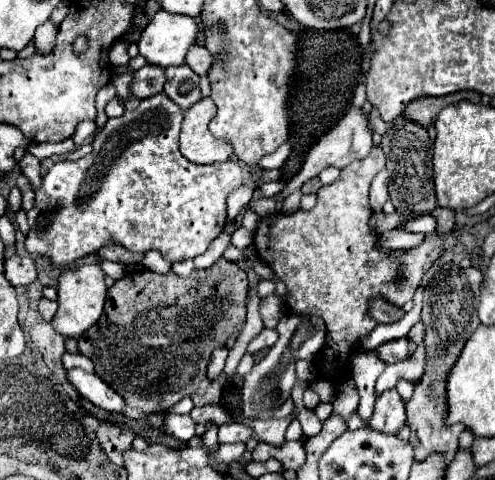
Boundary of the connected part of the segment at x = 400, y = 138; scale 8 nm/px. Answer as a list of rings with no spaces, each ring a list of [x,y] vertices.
[[[400,114],[400,116],[394,118],[394,120],[390,120],[390,122],[388,122],[388,128],[390,128],[390,130],[386,130],[386,134],[382,134],[382,144],[380,144],[380,148],[382,148],[384,154],[386,154],[386,168],[388,168],[388,172],[392,174],[392,176],[390,176],[390,184],[388,184],[388,194],[390,194],[390,200],[392,200],[392,204],[394,204],[396,212],[404,216],[404,224],[402,224],[402,228],[404,228],[406,222],[414,220],[414,216],[418,216],[418,214],[432,214],[432,212],[436,210],[436,206],[438,206],[438,204],[436,204],[436,194],[434,194],[434,176],[432,176],[432,152],[434,152],[434,142],[430,140],[428,130],[426,130],[422,124],[412,122],[412,120],[406,118],[404,114]]]

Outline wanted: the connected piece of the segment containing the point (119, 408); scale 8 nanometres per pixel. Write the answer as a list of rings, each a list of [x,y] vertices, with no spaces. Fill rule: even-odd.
[[[70,370],[68,372],[68,380],[94,406],[98,406],[98,408],[102,408],[106,412],[114,412],[114,414],[122,414],[124,412],[124,406],[126,406],[124,398],[120,394],[116,394],[96,374],[86,374],[82,370]]]

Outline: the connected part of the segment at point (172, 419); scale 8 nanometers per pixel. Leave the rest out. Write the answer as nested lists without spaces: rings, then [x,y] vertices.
[[[170,412],[170,414],[164,416],[162,432],[164,432],[166,436],[174,436],[174,438],[178,438],[178,440],[182,440],[182,442],[188,442],[188,440],[194,436],[194,426],[196,426],[196,424],[190,420],[190,416]]]

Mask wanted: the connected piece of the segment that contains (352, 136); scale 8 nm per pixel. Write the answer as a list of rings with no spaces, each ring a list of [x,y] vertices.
[[[350,106],[344,116],[332,126],[332,130],[328,130],[324,136],[320,136],[316,142],[310,144],[308,152],[306,152],[306,158],[304,158],[304,164],[300,168],[300,172],[286,184],[284,188],[284,198],[294,192],[294,190],[300,190],[304,186],[304,182],[308,182],[310,178],[318,176],[324,168],[344,168],[348,166],[352,160],[360,160],[364,156],[368,156],[372,148],[372,132],[370,132],[370,126],[368,126],[368,118],[364,114],[362,108],[358,106]]]

